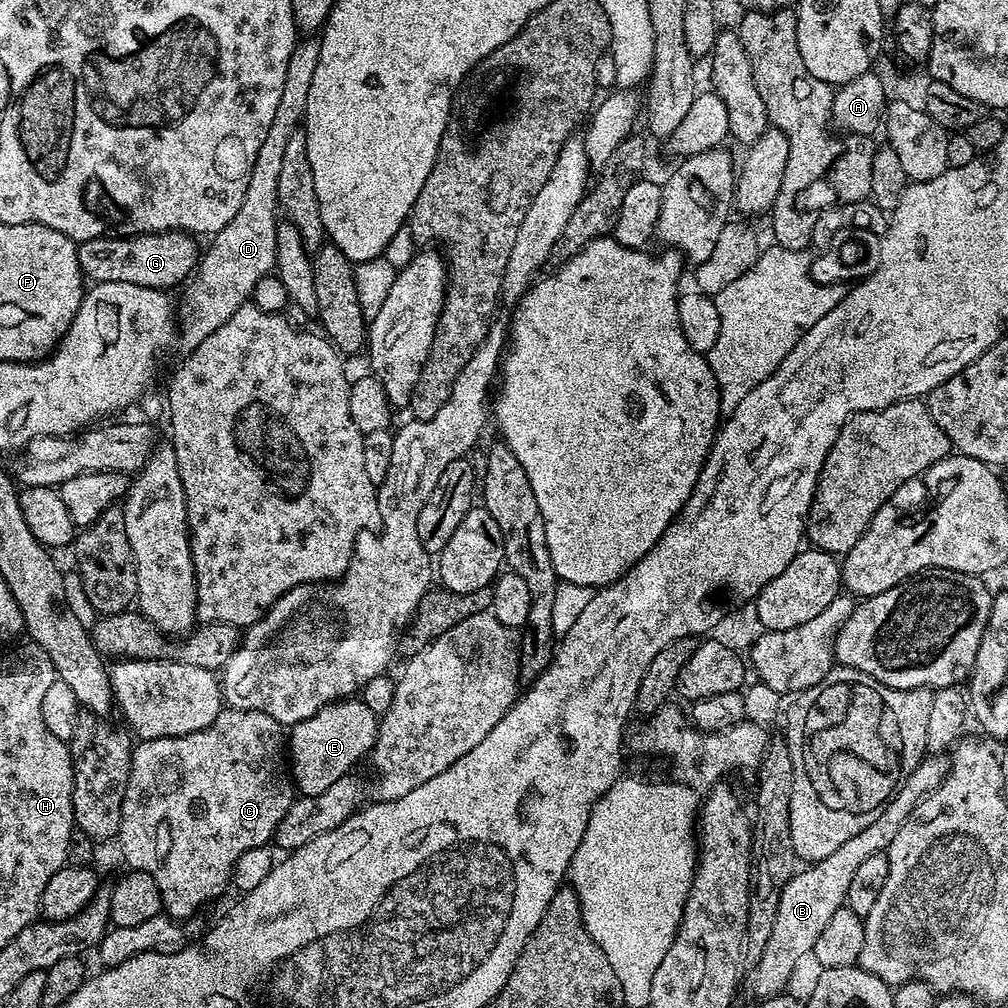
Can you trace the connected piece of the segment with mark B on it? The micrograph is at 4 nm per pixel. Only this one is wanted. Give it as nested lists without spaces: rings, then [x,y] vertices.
[[[932,754],[921,760],[920,765],[896,789],[895,796],[889,800],[882,814],[878,814],[878,818],[874,818],[874,822],[870,822],[870,826],[862,830],[862,834],[854,834],[850,842],[842,842],[842,846],[838,846],[834,854],[801,867],[786,882],[778,897],[777,917],[770,938],[767,939],[766,948],[762,951],[756,972],[750,977],[750,984],[757,992],[757,997],[767,998],[787,989],[784,987],[787,986],[796,963],[811,953],[814,942],[818,942],[818,934],[822,934],[826,927],[826,922],[834,918],[839,908],[845,907],[850,882],[854,879],[854,870],[858,870],[860,863],[870,858],[870,854],[887,853],[890,842],[894,842],[894,834],[902,830],[914,806],[918,806],[944,781],[948,774],[948,766],[949,761],[940,754]]]

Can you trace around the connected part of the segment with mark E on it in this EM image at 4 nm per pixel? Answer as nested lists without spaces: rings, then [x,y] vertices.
[[[345,698],[327,704],[317,714],[296,723],[288,734],[288,758],[290,761],[290,774],[297,791],[303,796],[322,794],[338,780],[347,775],[352,766],[362,757],[364,759],[371,753],[374,742],[377,740],[377,713],[370,710],[363,700],[359,698]]]

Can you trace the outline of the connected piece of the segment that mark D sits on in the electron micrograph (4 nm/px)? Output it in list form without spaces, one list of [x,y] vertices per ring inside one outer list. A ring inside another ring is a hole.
[[[304,38],[297,43],[290,54],[290,62],[286,66],[286,86],[282,86],[282,98],[278,101],[278,110],[274,110],[274,122],[270,122],[270,130],[266,130],[266,138],[259,147],[258,156],[251,171],[250,183],[246,188],[246,195],[242,206],[234,214],[222,231],[213,235],[212,244],[206,248],[197,263],[194,277],[187,283],[181,304],[176,310],[176,347],[181,355],[193,352],[214,332],[251,299],[254,286],[266,275],[269,275],[276,265],[277,254],[277,226],[279,224],[276,212],[280,207],[277,202],[278,177],[282,170],[283,151],[286,142],[290,142],[290,134],[294,134],[301,127],[306,110],[306,97],[310,95],[310,78],[314,78],[314,69],[318,66],[320,41],[316,38]]]

